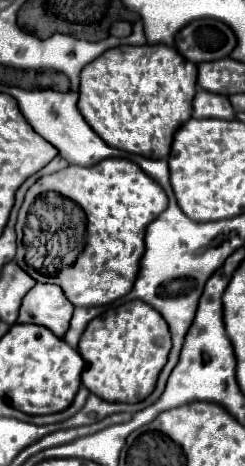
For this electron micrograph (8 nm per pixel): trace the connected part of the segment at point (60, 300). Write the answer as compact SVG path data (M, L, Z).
M35 284L23 298L17 322L41 324L53 330L53 334L57 334L59 338L63 338L69 328L73 308L75 306L55 284Z

